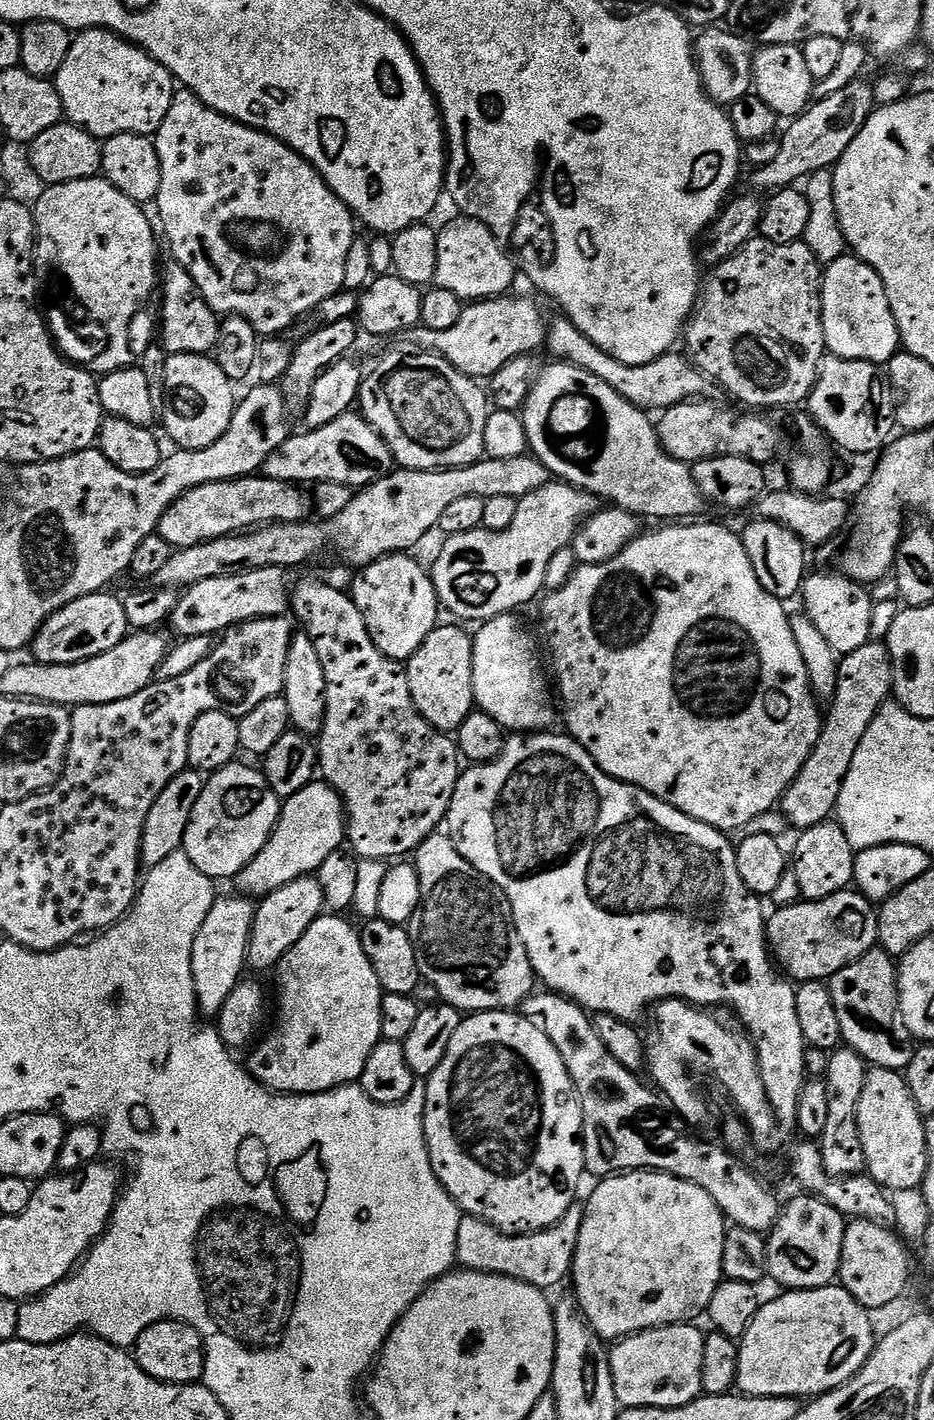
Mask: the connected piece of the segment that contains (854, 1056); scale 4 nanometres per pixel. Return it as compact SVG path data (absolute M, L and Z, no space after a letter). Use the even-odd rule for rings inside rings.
M841 1046L829 1055L828 1072L822 1079L826 1085L826 1107L830 1109L826 1113L826 1130L818 1137L822 1164L826 1166L828 1176L843 1178L845 1176L859 1176L865 1171L866 1153L862 1151L862 1134L858 1134L858 1101L862 1099L862 1086L866 1084L866 1074L869 1065L855 1050L847 1046Z

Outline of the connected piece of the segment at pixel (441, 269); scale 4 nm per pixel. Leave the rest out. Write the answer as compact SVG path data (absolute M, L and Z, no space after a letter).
M463 214L457 217L457 220L450 221L436 233L438 270L435 287L450 290L450 294L458 294L458 298L465 302L491 300L505 295L511 289L508 287L515 282L516 276L518 280L518 269L513 257L482 221Z

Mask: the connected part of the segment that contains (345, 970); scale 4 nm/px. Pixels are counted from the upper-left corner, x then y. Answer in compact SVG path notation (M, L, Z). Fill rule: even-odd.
M321 914L280 959L275 973L276 984L280 987L280 1021L264 1041L261 1039L251 1049L252 1057L246 1060L252 1077L271 1092L313 1096L315 1092L329 1092L343 1084L355 1084L362 1070L366 1070L366 1058L370 1058L374 1046L382 1039L380 1023L385 993L378 982L378 974L374 974L374 966L370 966L370 958L366 958L366 950L362 950L359 931L355 927L352 929L343 918L340 914Z

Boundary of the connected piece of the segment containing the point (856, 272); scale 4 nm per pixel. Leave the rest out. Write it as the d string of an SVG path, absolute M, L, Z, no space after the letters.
M846 254L823 269L820 309L824 346L831 355L884 366L901 351L900 331L890 310L882 278L878 278L876 271L859 256Z

